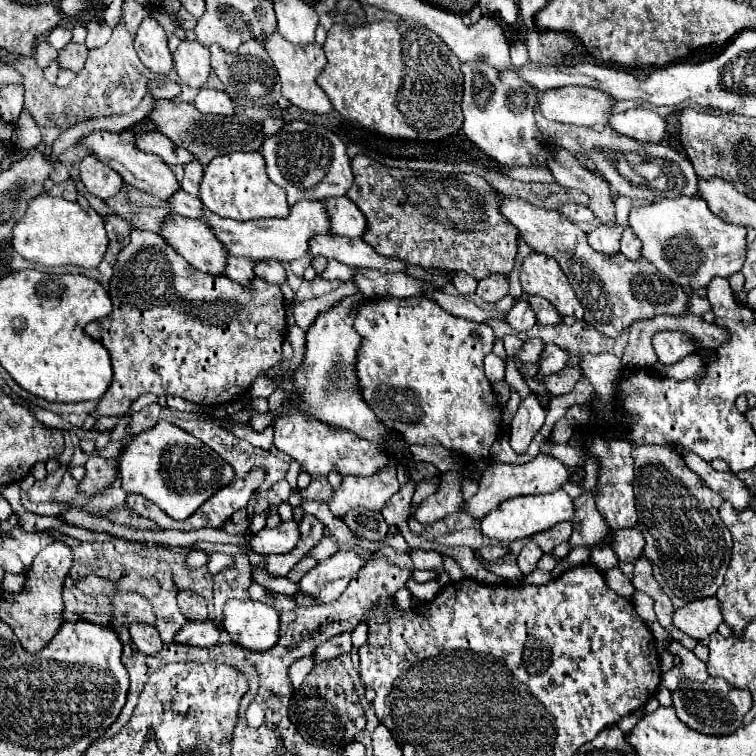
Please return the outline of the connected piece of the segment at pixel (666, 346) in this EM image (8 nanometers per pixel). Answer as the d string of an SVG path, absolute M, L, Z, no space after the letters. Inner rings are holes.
M660 331L652 337L652 345L662 365L672 365L696 351L694 341L682 331Z

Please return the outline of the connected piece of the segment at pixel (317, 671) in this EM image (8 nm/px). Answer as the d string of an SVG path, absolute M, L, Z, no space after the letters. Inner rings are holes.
M328 659L314 665L302 687L292 695L288 713L290 721L298 727L308 743L326 747L330 751L342 751L348 743L354 741L356 733L366 727L364 709L358 703L358 691L338 659Z

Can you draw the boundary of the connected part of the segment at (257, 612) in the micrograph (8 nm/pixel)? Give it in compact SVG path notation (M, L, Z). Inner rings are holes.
M230 599L222 611L222 629L248 651L268 651L278 641L278 611L260 601Z

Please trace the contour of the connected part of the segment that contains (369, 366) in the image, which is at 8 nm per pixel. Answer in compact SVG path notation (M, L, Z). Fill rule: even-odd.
M388 297L388 299L366 299L358 307L358 315L354 319L354 329L360 335L360 351L356 353L356 377L358 377L360 395L362 395L362 399L366 399L368 407L376 413L376 419L380 423L384 423L392 433L400 435L410 445L442 445L450 451L458 451L460 455L468 457L468 461L472 461L472 463L490 459L490 447L500 433L500 413L498 413L498 401L492 391L492 385L486 379L484 369L482 369L482 361L492 351L492 343L494 343L494 331L486 323L476 323L476 321L470 321L464 317L450 315L436 301L432 301L428 297L408 297L408 299Z

